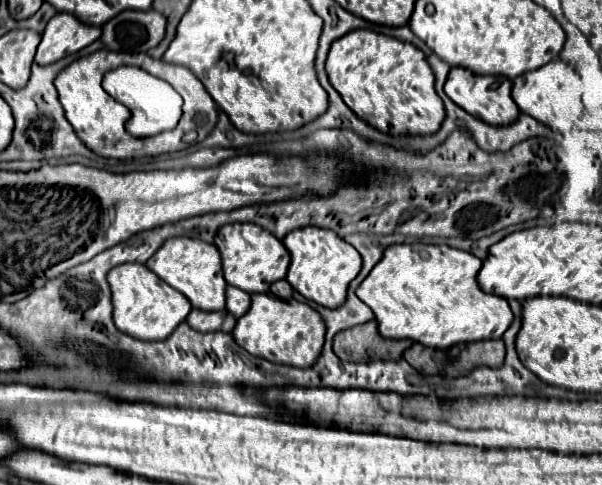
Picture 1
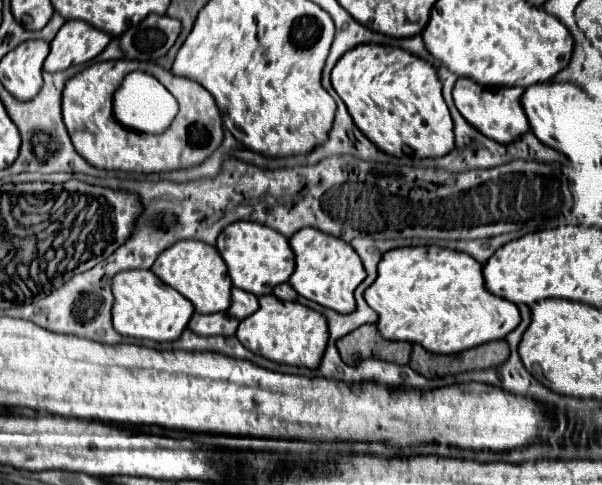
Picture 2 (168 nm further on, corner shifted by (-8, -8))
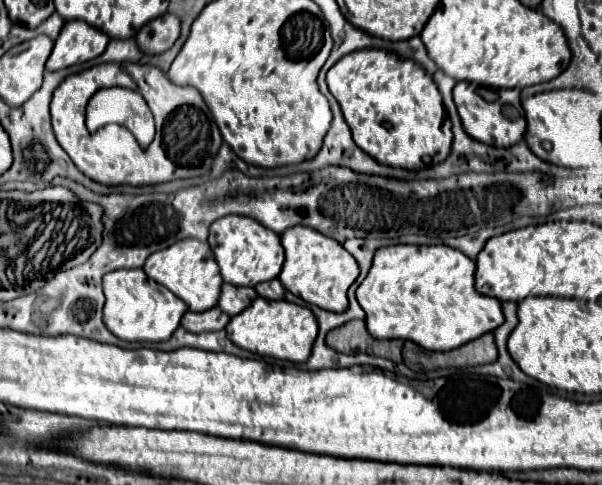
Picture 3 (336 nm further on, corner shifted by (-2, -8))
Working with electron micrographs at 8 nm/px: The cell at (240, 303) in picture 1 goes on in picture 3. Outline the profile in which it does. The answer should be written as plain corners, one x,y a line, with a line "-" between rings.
222,284
222,294
220,294
220,300
218,300
218,306
228,316
236,316
244,308
248,308
254,302
256,296
258,294
256,294
254,288
244,288
244,286
234,286
234,284

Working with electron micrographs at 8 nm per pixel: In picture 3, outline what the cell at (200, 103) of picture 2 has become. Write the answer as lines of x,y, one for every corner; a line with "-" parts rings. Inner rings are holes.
98,64
84,72
68,76
52,96
50,104
52,128
58,144
68,152
72,162
78,166
82,174
90,180
96,180
106,186
130,184
130,186
148,186
172,182
178,178
194,178
210,172
212,156
216,156
222,136
218,126
202,100
200,92
192,86
176,86
168,80
168,76
150,64
-
122,86
130,90
140,90
140,94
148,100
148,106
156,120
156,138
154,142
142,150
134,136
118,126
100,128
96,134
90,134
84,124
84,110
90,96
102,88

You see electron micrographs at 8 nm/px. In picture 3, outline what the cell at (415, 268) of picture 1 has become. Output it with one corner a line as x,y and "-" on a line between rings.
386,246
374,254
372,268
356,290
356,298
366,312
366,328
374,338
404,338
426,350
454,350
492,332
504,322
500,300
482,296
474,288
476,264
450,246

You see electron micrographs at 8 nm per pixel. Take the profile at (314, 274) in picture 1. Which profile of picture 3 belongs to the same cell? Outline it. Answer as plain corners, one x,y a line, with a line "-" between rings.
294,226
282,232
282,246
286,250
284,268
278,276
282,286
294,296
300,296
302,300
324,310
344,312
348,308
346,292
358,278
358,264
350,252
346,252
342,244
334,242
334,238
318,234
318,230
306,226

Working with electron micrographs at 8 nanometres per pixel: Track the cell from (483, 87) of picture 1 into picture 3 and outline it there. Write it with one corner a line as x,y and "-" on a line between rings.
458,82
454,88
454,102
462,124
474,140
482,140
482,144
490,144
496,148
510,148
510,144
518,144
526,132
526,116
522,112
520,90
488,90
480,84

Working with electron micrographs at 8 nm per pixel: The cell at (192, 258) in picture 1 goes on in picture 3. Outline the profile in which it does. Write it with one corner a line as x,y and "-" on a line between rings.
180,240
164,250
154,252
148,256
144,268
142,268
148,278
156,280
158,284
166,286
170,292
174,292
180,300
186,302
188,310
192,312
204,312
216,306
220,298
220,286
222,286
222,276
218,272
218,264
212,256
212,250
206,242
198,240

